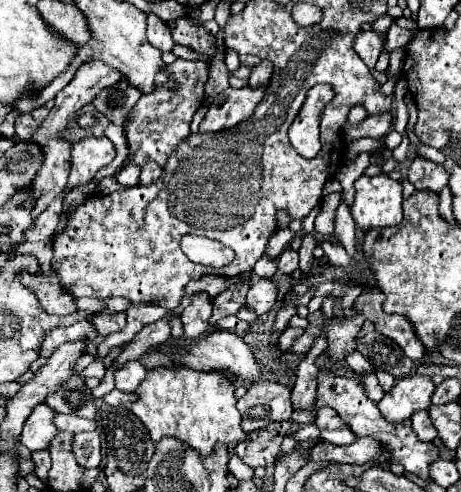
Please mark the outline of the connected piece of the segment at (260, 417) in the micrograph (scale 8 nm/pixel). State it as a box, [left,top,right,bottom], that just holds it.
[238,380,292,432]

